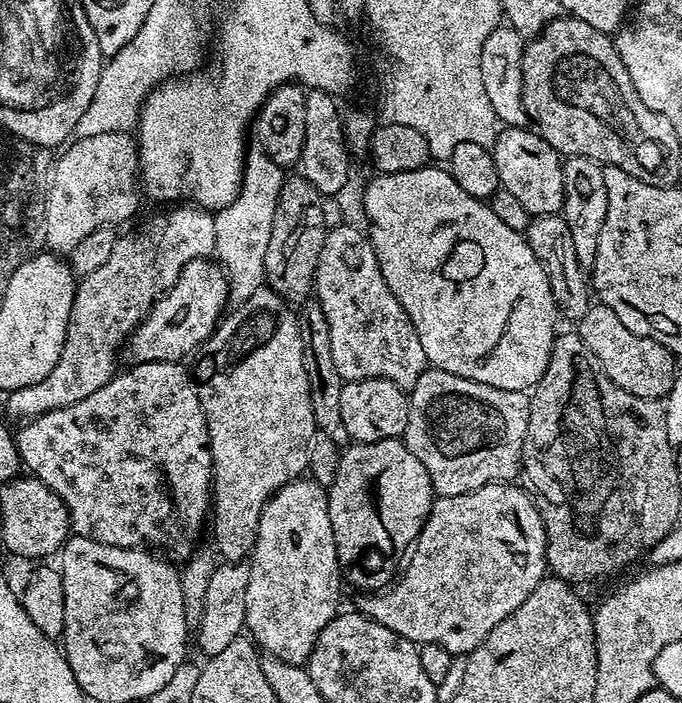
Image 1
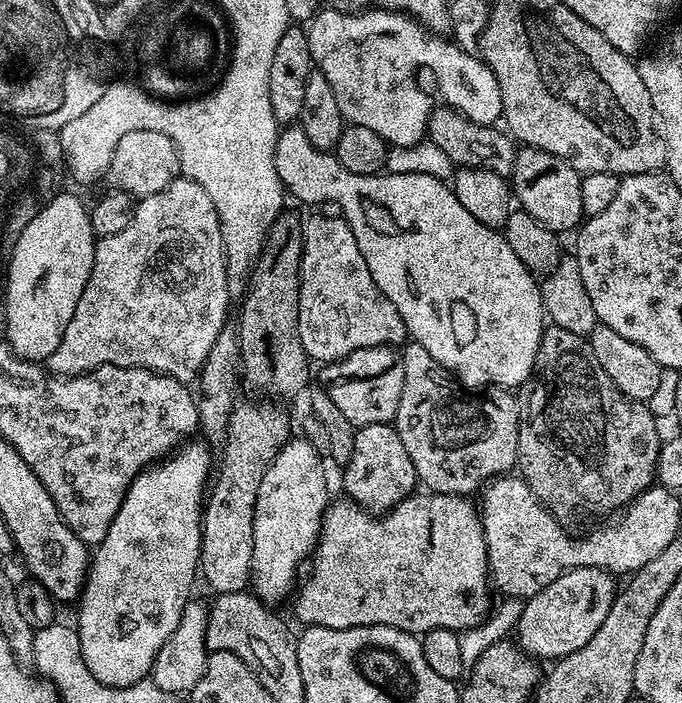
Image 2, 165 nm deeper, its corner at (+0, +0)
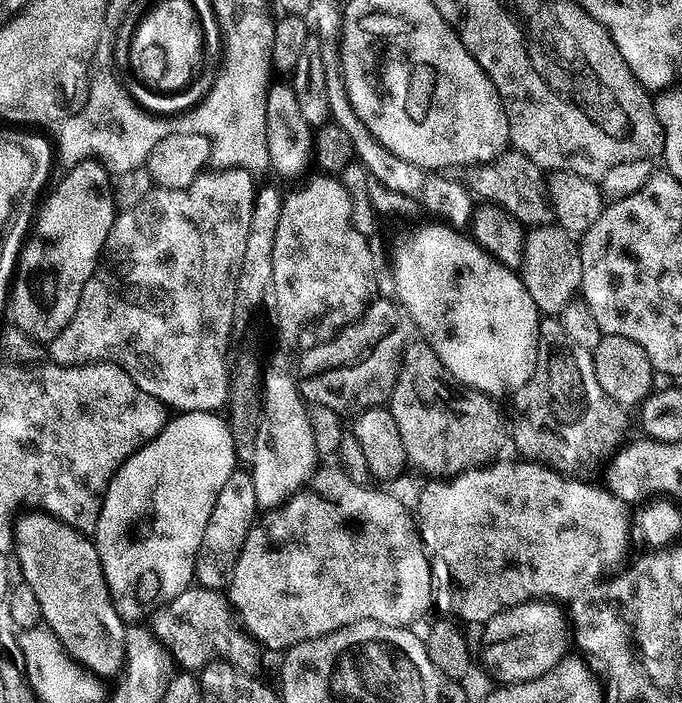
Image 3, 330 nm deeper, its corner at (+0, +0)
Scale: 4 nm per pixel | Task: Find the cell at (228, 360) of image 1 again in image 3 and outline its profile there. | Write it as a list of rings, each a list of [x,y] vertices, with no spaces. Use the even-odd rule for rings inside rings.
[[[237,470],[230,478],[226,478],[226,486],[222,486],[222,494],[218,494],[218,502],[214,502],[210,522],[206,522],[206,530],[202,534],[202,546],[196,555],[194,573],[195,583],[199,587],[227,589],[234,574],[234,566],[238,562],[238,554],[246,542],[246,534],[250,534],[257,519],[258,505],[251,471]]]

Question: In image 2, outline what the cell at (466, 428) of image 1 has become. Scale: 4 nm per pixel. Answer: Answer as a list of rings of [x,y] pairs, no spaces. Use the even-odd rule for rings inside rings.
[[[415,342],[403,345],[402,374],[404,385],[394,427],[400,436],[402,446],[406,446],[406,454],[410,454],[410,462],[414,462],[417,481],[421,485],[425,484],[428,487],[425,489],[429,493],[442,492],[445,496],[468,496],[475,488],[483,489],[496,477],[511,473],[517,467],[516,451],[522,412],[519,407],[516,409],[516,400],[512,394],[500,390],[493,400],[488,396],[480,396],[484,394],[463,396],[459,392],[461,389],[457,381],[443,366],[434,362],[434,358],[430,358],[430,354],[421,344]]]

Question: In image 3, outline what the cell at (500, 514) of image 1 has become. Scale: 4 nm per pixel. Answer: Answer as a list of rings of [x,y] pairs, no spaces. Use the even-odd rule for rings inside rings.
[[[333,466],[333,468],[317,467],[300,491],[292,493],[285,503],[265,511],[253,524],[250,534],[246,534],[246,542],[238,554],[238,562],[234,566],[234,574],[228,583],[226,595],[244,632],[267,651],[269,648],[270,651],[280,654],[294,647],[295,644],[337,632],[339,628],[345,628],[347,624],[363,620],[373,620],[374,622],[382,622],[386,626],[406,628],[415,625],[415,620],[431,606],[432,580],[430,577],[424,576],[425,553],[422,551],[413,513],[409,509],[408,512],[404,509],[404,504],[398,497],[391,496],[388,492],[379,492],[378,489],[372,487],[350,482],[344,469],[339,466]]]

